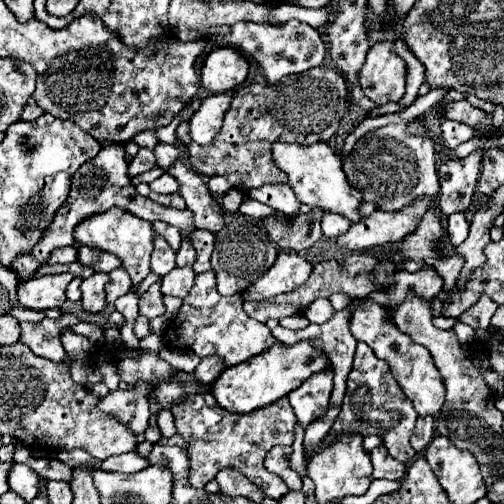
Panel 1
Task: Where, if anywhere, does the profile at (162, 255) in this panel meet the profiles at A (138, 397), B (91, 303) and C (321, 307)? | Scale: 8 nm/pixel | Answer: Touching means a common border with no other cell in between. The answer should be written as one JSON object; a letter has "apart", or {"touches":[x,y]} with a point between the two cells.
{"A":"apart","B":"apart","C":"apart"}

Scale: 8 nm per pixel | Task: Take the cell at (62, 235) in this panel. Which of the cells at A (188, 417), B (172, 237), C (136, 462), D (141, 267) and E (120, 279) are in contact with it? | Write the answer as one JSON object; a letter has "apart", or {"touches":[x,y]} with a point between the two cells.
{"A":"apart","B":{"touches":[168,223]},"C":"apart","D":{"touches":[106,211]},"E":"apart"}

